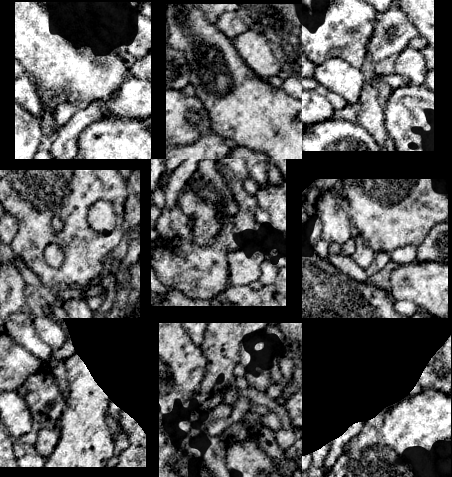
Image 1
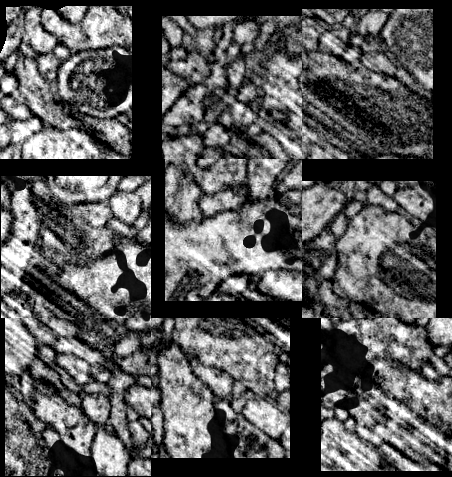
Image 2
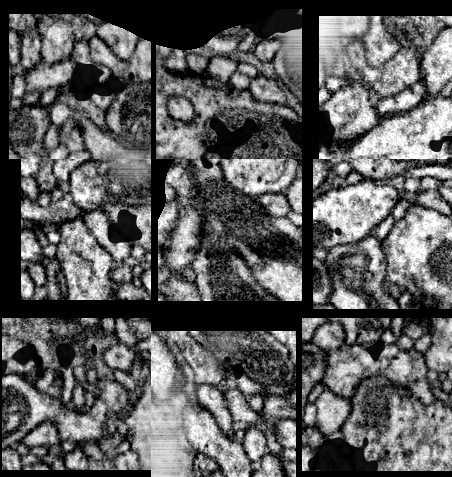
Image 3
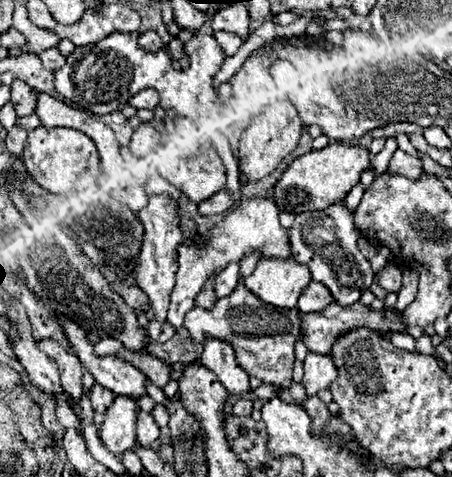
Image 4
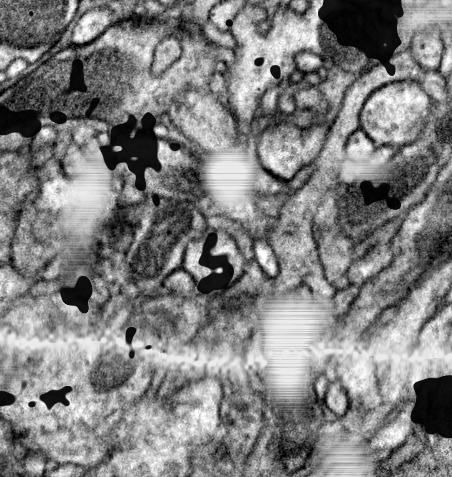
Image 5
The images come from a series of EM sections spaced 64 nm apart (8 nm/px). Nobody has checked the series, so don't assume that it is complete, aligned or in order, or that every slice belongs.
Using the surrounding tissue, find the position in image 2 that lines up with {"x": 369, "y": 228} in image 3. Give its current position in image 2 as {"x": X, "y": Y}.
{"x": 322, "y": 229}

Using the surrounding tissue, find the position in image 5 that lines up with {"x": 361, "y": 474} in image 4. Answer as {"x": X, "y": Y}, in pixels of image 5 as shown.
{"x": 128, "y": 464}

